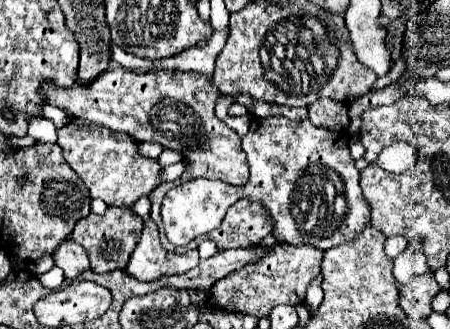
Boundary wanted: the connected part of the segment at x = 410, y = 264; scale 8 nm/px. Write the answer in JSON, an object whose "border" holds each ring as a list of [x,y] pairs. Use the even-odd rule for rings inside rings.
{"border":[[[412,237],[408,241],[408,249],[394,259],[394,277],[398,281],[398,285],[406,285],[406,281],[410,281],[410,277],[428,273],[430,267],[426,265],[426,257],[420,249],[420,237]]]}

